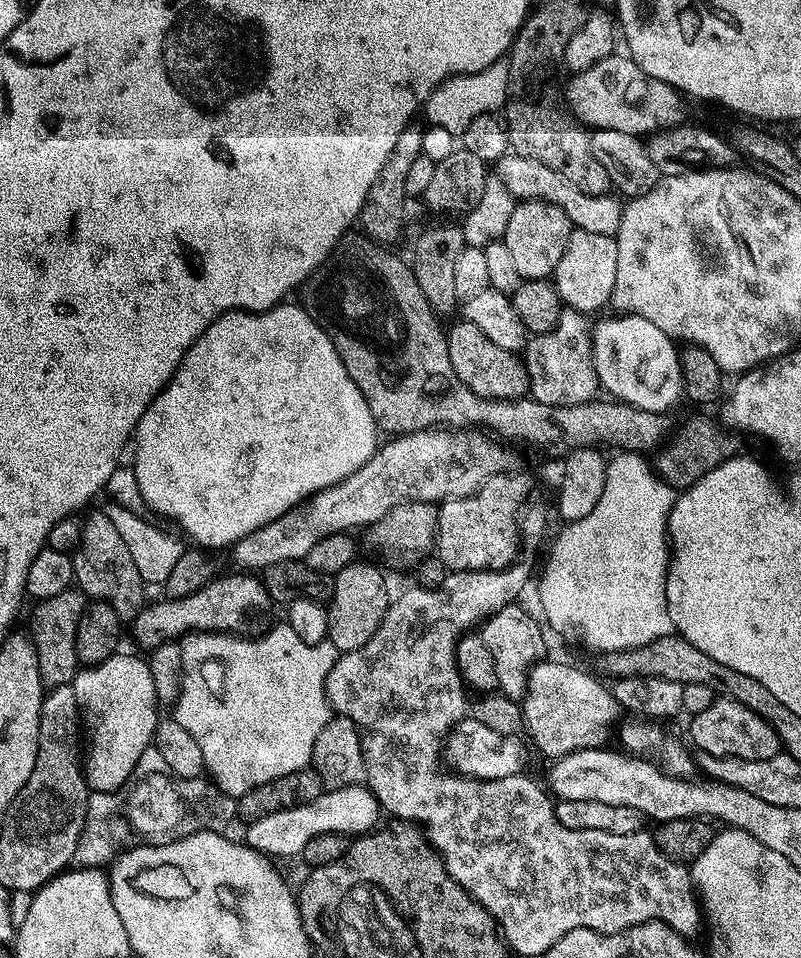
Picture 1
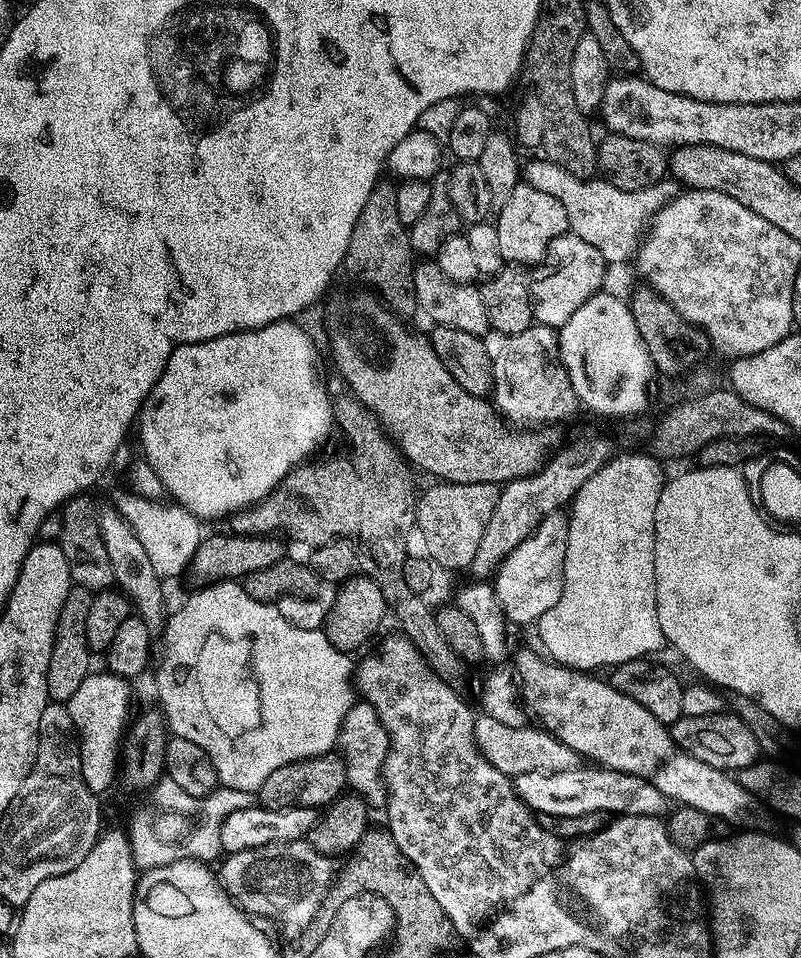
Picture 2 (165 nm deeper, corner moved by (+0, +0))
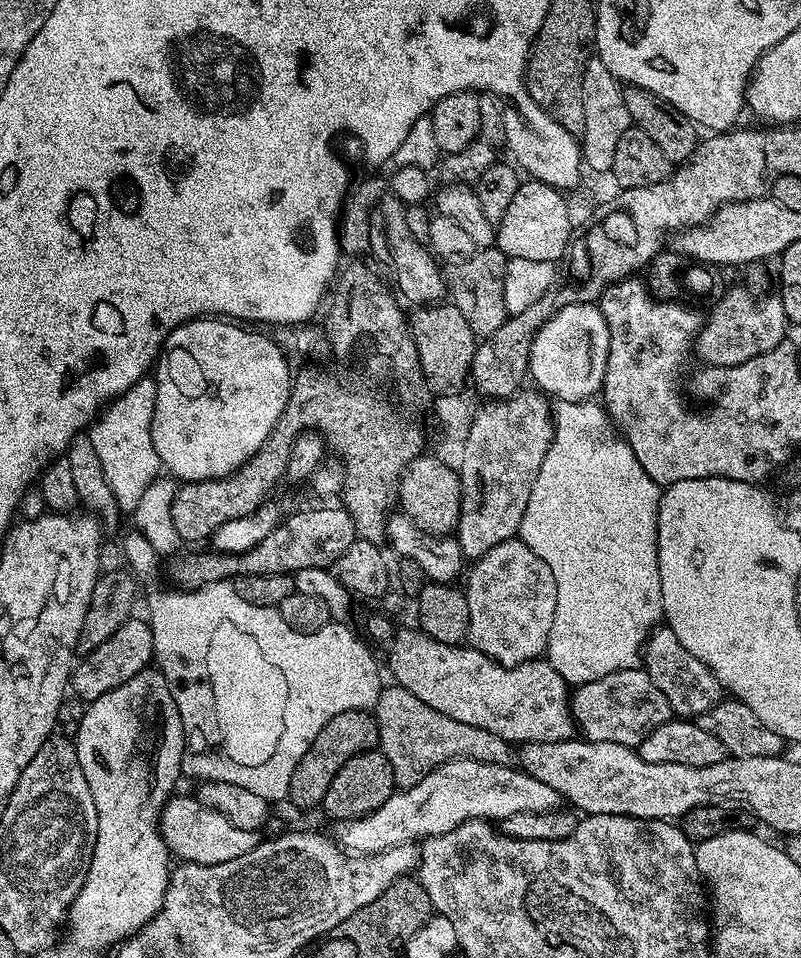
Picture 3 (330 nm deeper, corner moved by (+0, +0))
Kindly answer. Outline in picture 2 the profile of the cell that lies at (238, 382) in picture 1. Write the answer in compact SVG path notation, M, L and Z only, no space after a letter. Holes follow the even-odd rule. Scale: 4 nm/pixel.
M287 319L261 328L252 328L248 332L231 332L218 338L176 345L158 382L154 382L150 394L144 399L144 405L140 408L138 417L138 429L140 428L140 444L144 447L143 459L147 460L150 466L154 466L154 474L162 478L165 493L186 511L192 512L201 521L207 522L211 516L222 518L236 512L239 508L249 508L272 492L289 469L305 459L310 454L308 452L323 438L330 424L332 426L333 414L333 401L328 401L328 392L320 385L320 380L316 377L316 348L312 345L311 338L296 325L296 322Z

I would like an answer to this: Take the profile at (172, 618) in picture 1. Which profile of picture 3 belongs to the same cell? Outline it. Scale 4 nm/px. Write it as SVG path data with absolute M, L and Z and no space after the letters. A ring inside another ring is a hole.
M130 618L102 646L98 646L92 653L85 655L84 660L75 665L70 681L71 691L77 692L84 699L84 702L91 702L102 698L110 690L130 682L134 674L138 674L142 669L149 667L154 660L154 638L152 637L152 626L147 619L136 620Z

